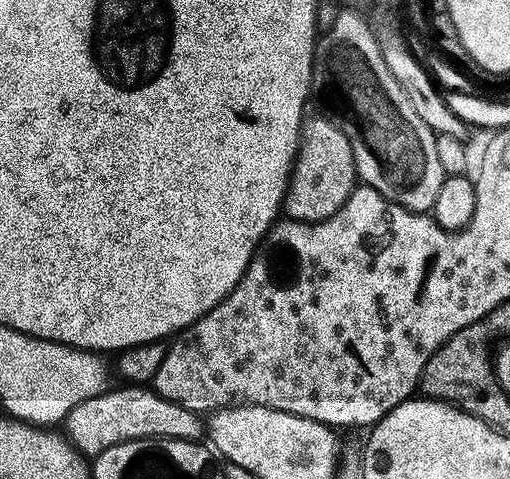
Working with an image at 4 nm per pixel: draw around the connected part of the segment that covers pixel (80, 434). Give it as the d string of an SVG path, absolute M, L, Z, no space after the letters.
M147 386L121 387L125 388L115 388L112 392L103 390L98 396L90 396L75 406L63 421L63 430L68 440L84 457L97 457L109 450L109 446L130 440L162 438L198 441L204 435L204 425L195 421L186 403L166 400Z

